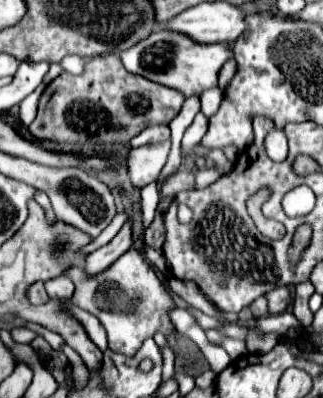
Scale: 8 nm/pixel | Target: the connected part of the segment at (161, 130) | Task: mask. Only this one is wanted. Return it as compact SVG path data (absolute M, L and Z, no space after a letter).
M150 126L144 132L140 132L136 138L130 140L130 148L138 148L144 144L160 144L170 138L170 128L168 126Z

